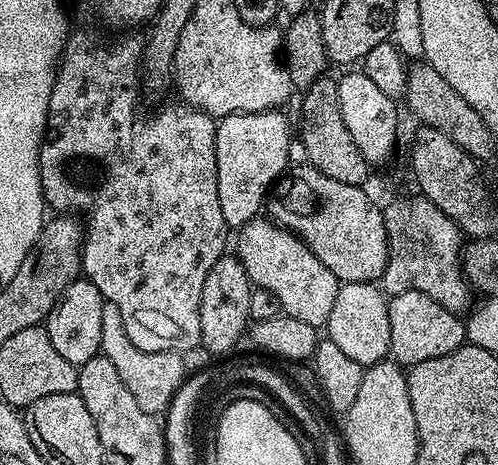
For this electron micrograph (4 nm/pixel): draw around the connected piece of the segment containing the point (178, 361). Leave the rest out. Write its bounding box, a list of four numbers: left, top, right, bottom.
[100,301,188,416]

